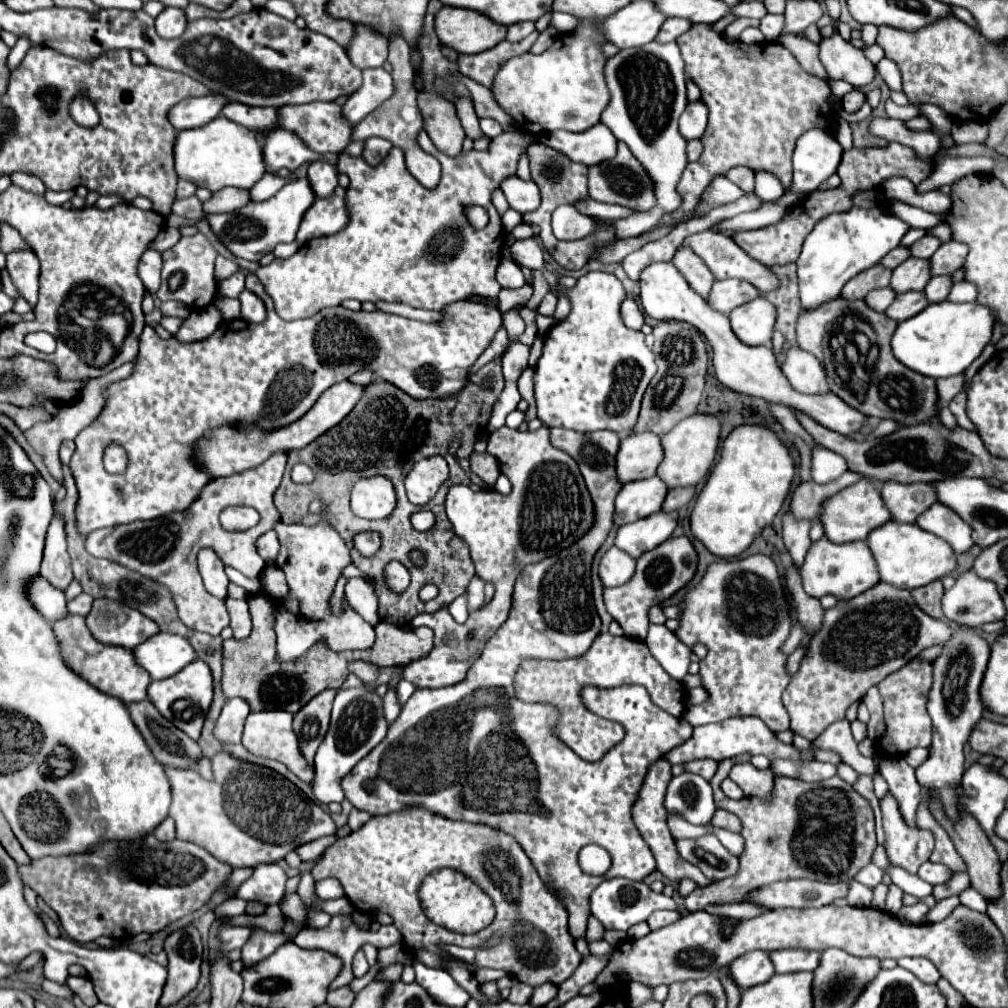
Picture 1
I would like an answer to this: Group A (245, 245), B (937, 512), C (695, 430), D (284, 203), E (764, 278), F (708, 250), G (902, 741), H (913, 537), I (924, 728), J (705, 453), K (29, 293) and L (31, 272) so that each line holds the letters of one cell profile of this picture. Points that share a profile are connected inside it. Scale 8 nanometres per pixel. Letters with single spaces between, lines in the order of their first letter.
A D
B
C J
E F
G I
H
K L

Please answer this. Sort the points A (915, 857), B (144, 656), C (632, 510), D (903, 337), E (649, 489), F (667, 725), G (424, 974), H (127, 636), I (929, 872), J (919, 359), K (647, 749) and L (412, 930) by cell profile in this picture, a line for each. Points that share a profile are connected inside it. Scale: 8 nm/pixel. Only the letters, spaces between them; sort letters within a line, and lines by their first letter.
A
B
C E
D J
F K
G
H
I
L

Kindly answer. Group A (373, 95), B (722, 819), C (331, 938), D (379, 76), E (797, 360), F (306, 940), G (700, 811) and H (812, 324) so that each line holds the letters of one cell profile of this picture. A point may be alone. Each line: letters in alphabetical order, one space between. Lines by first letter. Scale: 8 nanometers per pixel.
A D
B
C F
E
G
H

